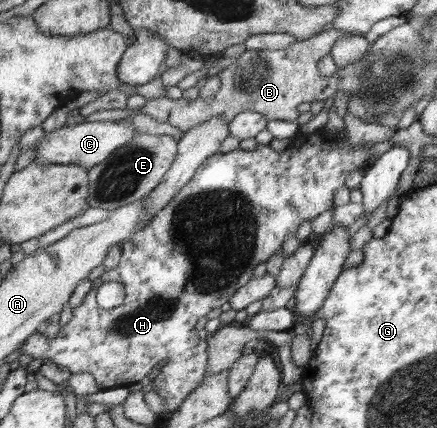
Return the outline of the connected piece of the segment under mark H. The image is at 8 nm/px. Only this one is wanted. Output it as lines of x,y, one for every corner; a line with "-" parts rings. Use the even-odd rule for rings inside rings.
316,130
313,134
302,134
298,133
293,139
292,144
289,146
285,151
283,152
276,152
276,150
273,150
270,145
263,146
260,145
256,150
252,150
252,152
247,152
246,150
236,150
227,154
216,154
214,157
211,157
209,161
206,161
204,164
200,166
200,168
197,169
197,174
190,180
189,184
185,186
185,188
182,188
181,192
178,192
177,196
174,196
173,200
169,202
169,204
165,207
165,209
162,209
159,213
156,213
151,222
142,230
138,231
136,235
134,235
130,240
124,242
124,245
121,248
121,256
120,261
118,262
118,266
114,268
107,269
101,276
94,279
94,281
90,282
91,289
87,293
86,297
82,300
82,303
80,306
76,306
76,308
72,309
73,315
72,319
63,327
60,327
58,330
58,335
50,342
50,338
48,336
44,335
43,333
34,333
34,336
30,337
28,341
26,341
26,345
20,346
19,350
21,351
22,355
26,355
27,357
31,357
33,359
42,359
44,360
50,360
50,362
53,362
54,364
58,366
62,366
63,368
66,368
68,372
71,372
71,374
84,374
84,372
88,372
88,374
92,374
94,376
96,382
98,382
98,386
100,386
100,389
108,389
108,388
115,388
115,387
128,387
128,384
134,384
136,382
140,382
144,378
144,376
148,376
150,372
152,372
152,368
158,364
158,362
162,362
162,360
168,360
168,364
166,366
162,367
162,370
160,370
159,374
152,380
154,383
154,386
152,386
152,390
154,392
157,392
160,394
160,396
164,397
164,401
166,401
166,412
176,412
178,408
184,402
186,401
186,398
188,398
189,394
193,392
194,389
198,388
198,385
202,384
202,381
206,380
206,360
209,360
209,354
206,354
206,340
198,338
196,336
196,332
194,332
194,324
198,322
198,318
200,316
206,316
212,308
220,308
222,304
226,304
226,302
229,302
230,297
234,296
234,293
237,292
238,289
242,288
242,286
248,284
250,280
252,280
253,277
253,268
256,268
261,263
265,263
269,260
270,257
275,256
278,254
278,252
281,252
282,247
284,246
284,239
288,237
288,235
294,235
296,234
296,230
298,229
298,226
300,224
303,224
306,220
312,220
316,218
316,216
319,216
322,214
322,212
325,212
326,210
329,210
330,208
334,208
334,193
336,193
336,189
344,186
344,180
346,180
346,174
350,174
350,172
354,172
364,164
364,160
366,160
366,154
364,154
364,150
362,150
362,146
371,146
371,145
350,145
347,142
347,139
344,137
342,139
338,138
332,138
328,136
328,134
324,133
324,130
-
105,282
120,282
124,285
124,292
125,292
125,298
124,302
120,304
120,306
116,306
116,308
112,308
110,310
105,310
96,302
96,295
97,290
102,283

